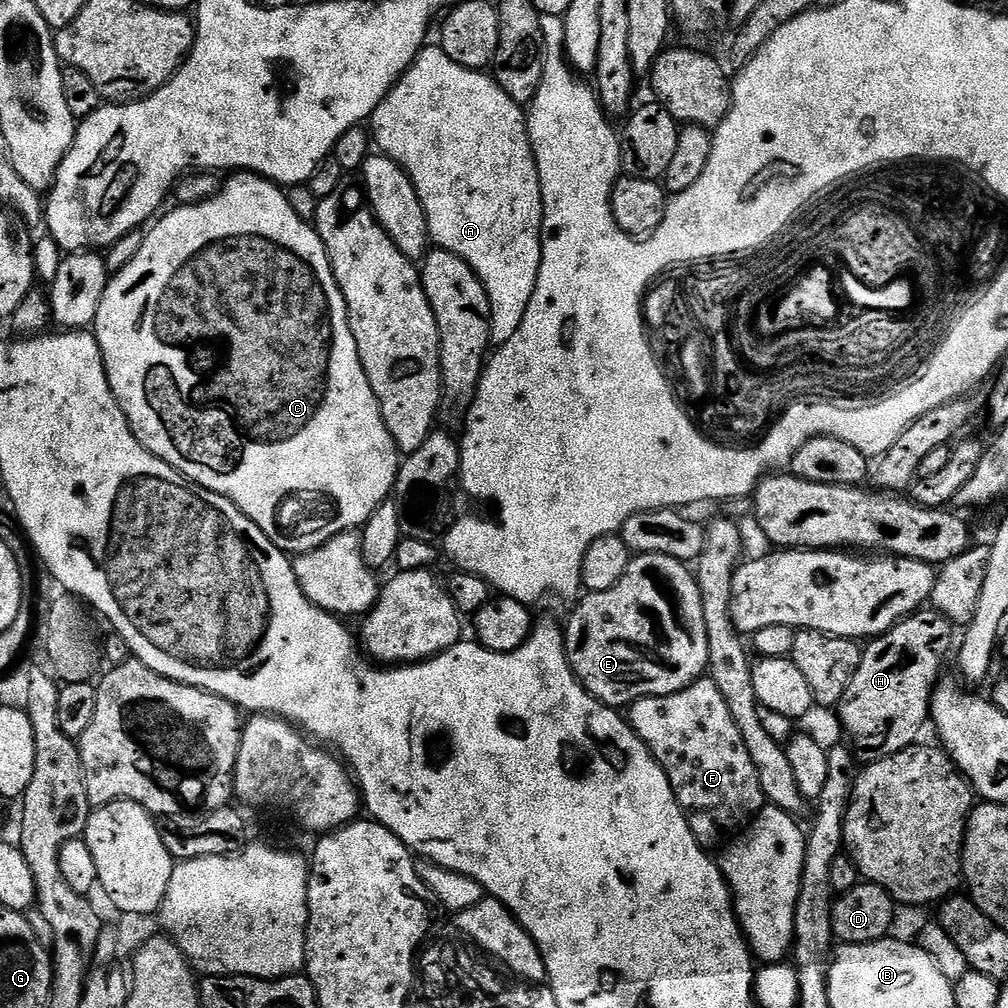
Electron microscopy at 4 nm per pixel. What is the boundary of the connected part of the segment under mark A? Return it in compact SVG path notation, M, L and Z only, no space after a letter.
M425 46L416 56L416 61L405 70L404 77L389 92L386 99L374 110L370 121L370 135L375 147L383 155L392 159L396 164L404 167L404 173L414 182L414 190L418 190L418 202L422 202L422 210L426 214L428 235L436 248L446 250L458 258L462 258L474 270L474 274L482 282L486 290L486 298L490 302L488 325L492 335L491 343L499 346L510 342L510 338L522 326L522 317L526 314L526 306L530 306L530 298L534 298L534 286L538 282L538 270L542 262L542 246L540 245L540 227L544 217L542 206L542 186L538 178L538 166L534 162L534 154L528 137L528 118L525 109L487 71L475 68L463 68L454 62L438 46Z

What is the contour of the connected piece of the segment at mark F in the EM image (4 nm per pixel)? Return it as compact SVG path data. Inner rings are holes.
M701 678L681 692L636 700L630 705L631 712L630 723L637 738L662 766L701 848L719 849L765 808L762 782L758 782L750 750L746 750L738 726L734 726L726 698L712 680Z

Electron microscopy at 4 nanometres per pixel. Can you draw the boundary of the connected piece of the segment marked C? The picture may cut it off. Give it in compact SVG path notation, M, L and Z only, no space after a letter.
M237 172L229 175L221 183L220 193L206 202L194 206L176 206L173 209L173 212L165 211L147 229L142 242L142 250L138 250L138 254L134 254L134 262L127 264L121 272L115 273L109 279L106 294L102 294L102 306L98 306L98 314L94 325L94 335L98 346L102 350L104 369L108 375L110 390L116 401L122 406L134 438L138 438L140 445L146 450L150 450L150 454L162 458L162 462L166 462L174 470L178 470L187 480L194 481L198 486L202 486L214 494L222 494L230 502L234 502L234 506L238 506L238 510L242 510L242 514L246 514L246 518L250 518L250 522L258 525L271 538L274 546L278 546L286 553L308 552L315 545L325 544L330 538L334 538L339 534L341 530L359 529L371 518L374 510L378 510L378 506L382 506L385 500L393 495L402 453L397 448L394 438L390 438L390 430L386 430L386 422L382 418L378 398L374 398L374 390L370 390L370 378L366 378L366 370L362 370L362 362L358 358L358 342L354 342L354 334L350 334L346 302L342 298L342 290L334 278L334 270L330 266L330 258L326 254L326 246L322 242L322 238L316 233L315 227L309 221L298 218L298 214L294 214L294 206L290 206L285 189L281 185L273 184L271 180L266 180L262 176L255 176L253 172Z

